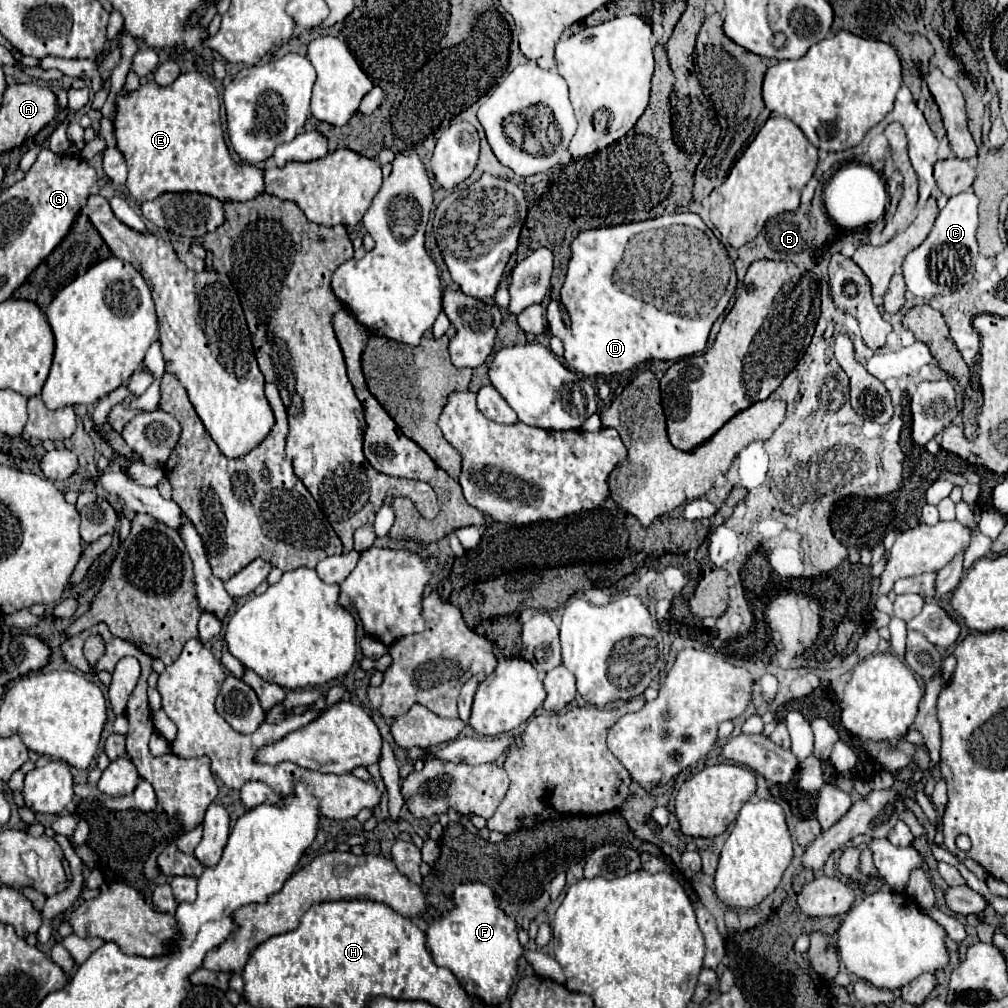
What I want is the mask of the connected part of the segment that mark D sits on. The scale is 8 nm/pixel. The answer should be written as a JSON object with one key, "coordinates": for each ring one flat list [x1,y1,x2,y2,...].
{"coordinates":[[674,212,674,220,658,216,644,222,586,230,572,242,572,258,562,284,560,302,568,314,566,328,554,330,552,320,548,328,564,342,566,364,584,376,620,374,644,360,678,360,692,356,706,348,712,324,728,306,730,274,732,264,724,244,698,214]]}

